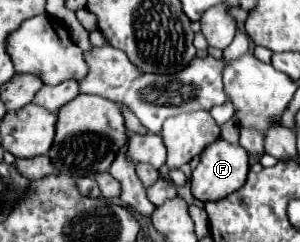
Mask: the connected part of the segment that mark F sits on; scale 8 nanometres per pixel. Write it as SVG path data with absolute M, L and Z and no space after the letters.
M220 138L202 152L200 164L194 168L192 178L190 178L192 180L192 194L194 194L194 198L198 198L202 202L216 202L218 198L224 198L226 194L232 194L234 190L242 188L246 182L246 174L248 174L246 150L238 144L230 144Z

